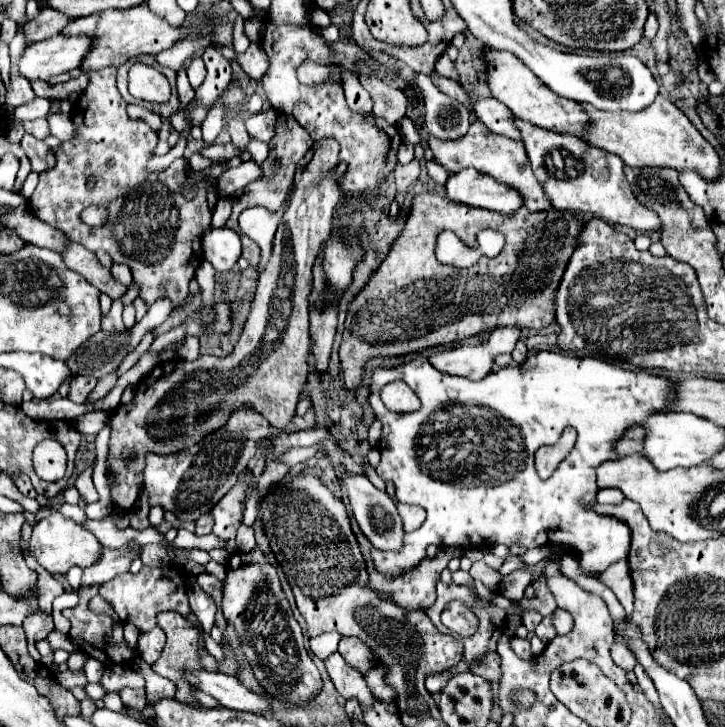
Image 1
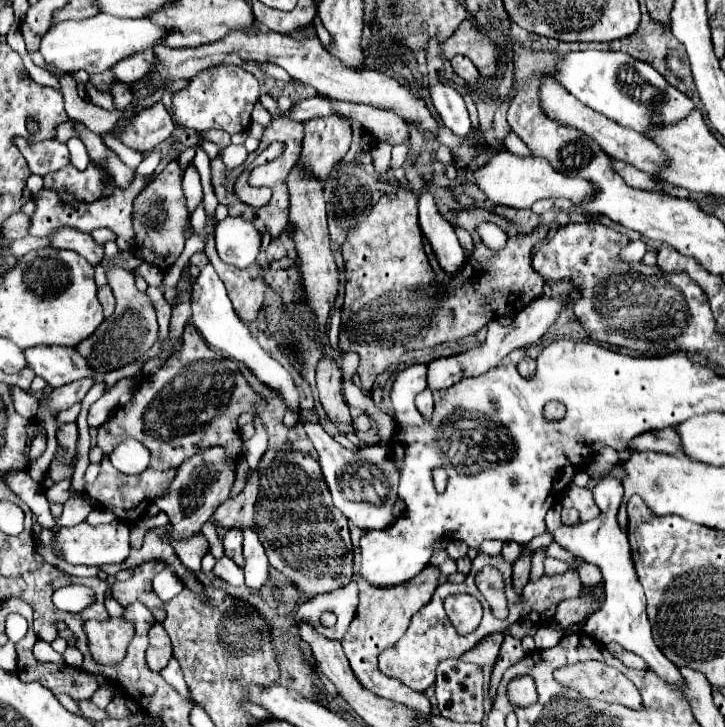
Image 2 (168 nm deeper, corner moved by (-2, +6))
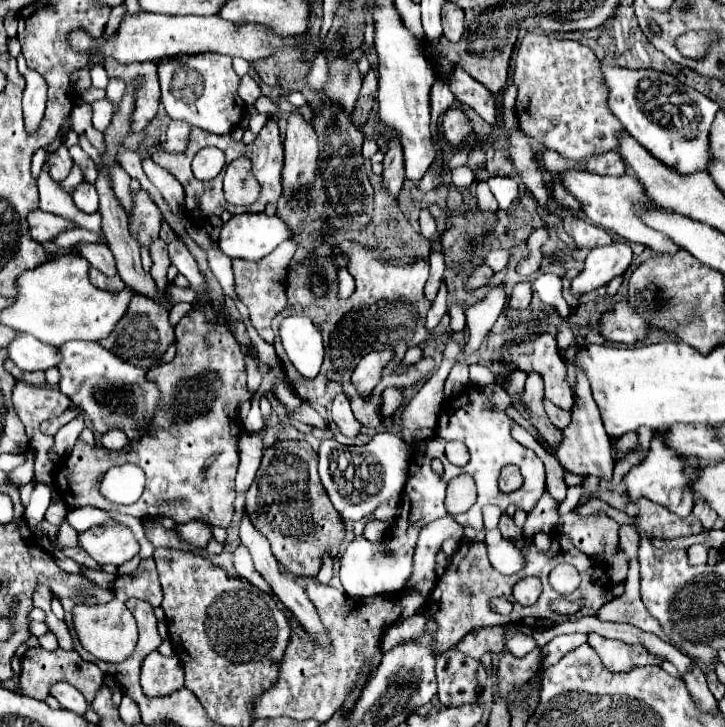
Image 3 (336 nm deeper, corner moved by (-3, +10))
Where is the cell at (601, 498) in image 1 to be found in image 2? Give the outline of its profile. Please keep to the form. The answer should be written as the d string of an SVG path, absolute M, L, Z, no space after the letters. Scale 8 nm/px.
M606 476L606 478L602 478L602 482L598 482L594 486L592 492L594 492L594 500L600 506L602 514L590 522L584 522L578 526L562 524L562 520L560 520L562 508L560 506L554 506L546 514L546 528L554 532L554 540L562 548L570 550L574 556L580 556L586 562L598 566L604 576L604 590L606 590L604 606L588 618L588 622L582 630L584 630L584 634L592 636L594 640L598 640L604 646L610 642L618 642L626 650L640 654L646 660L646 664L652 668L652 672L660 674L664 680L672 682L674 686L680 686L680 690L682 690L682 680L680 680L678 668L660 652L660 648L652 640L652 630L650 630L650 622L646 616L644 590L642 590L642 584L640 584L636 570L634 570L632 550L630 550L626 532L620 530L620 524L616 518L620 502L622 502L622 482L612 476Z

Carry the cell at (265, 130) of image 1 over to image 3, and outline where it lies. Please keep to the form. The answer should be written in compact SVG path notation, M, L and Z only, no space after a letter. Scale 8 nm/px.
M243 76L241 86L239 86L239 96L245 100L247 106L253 106L255 100L261 96L261 88L251 76Z

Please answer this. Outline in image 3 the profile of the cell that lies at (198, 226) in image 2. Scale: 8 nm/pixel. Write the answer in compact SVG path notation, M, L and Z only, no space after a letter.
M291 240L281 242L269 256L249 262L249 260L233 260L233 272L235 272L235 294L237 298L247 306L251 324L257 328L259 336L273 344L273 330L271 330L271 320L277 316L285 306L287 306L287 296L285 296L285 278L287 278L287 266L295 254L297 246Z

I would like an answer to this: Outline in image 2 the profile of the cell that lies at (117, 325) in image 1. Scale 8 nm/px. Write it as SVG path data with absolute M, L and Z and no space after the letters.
M108 284L102 286L102 288L98 288L98 298L100 298L100 304L102 304L102 308L104 308L104 314L106 314L106 318L108 318L108 316L114 312L114 306L116 306L114 294L112 294L112 290L110 290Z

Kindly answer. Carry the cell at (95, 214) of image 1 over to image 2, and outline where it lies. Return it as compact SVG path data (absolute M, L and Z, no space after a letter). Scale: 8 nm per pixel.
M134 176L134 182L132 182L132 186L128 190L116 188L116 194L112 194L112 198L108 198L108 202L96 200L96 202L90 202L90 204L88 202L76 202L76 200L74 202L64 202L58 196L56 190L42 188L34 196L38 208L36 208L34 216L32 216L30 236L48 236L54 230L60 230L64 226L80 230L80 232L86 232L86 234L90 234L96 228L110 228L110 230L114 230L118 234L118 238L116 238L118 248L120 250L130 250L134 246L134 238L136 238L134 228L132 228L132 218L130 218L132 216L132 202L140 194L140 190L146 186L146 182L148 182L146 176Z

